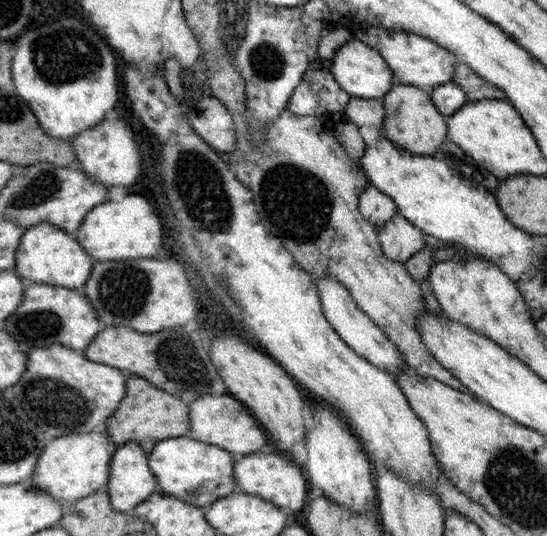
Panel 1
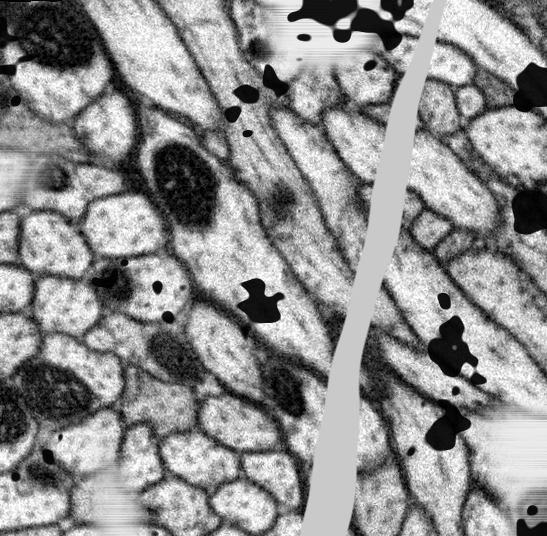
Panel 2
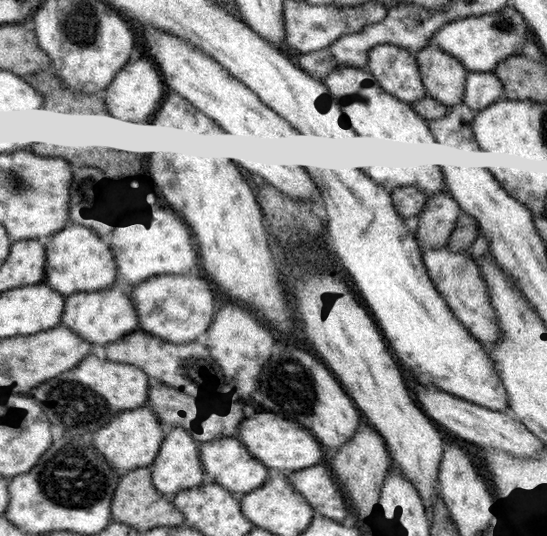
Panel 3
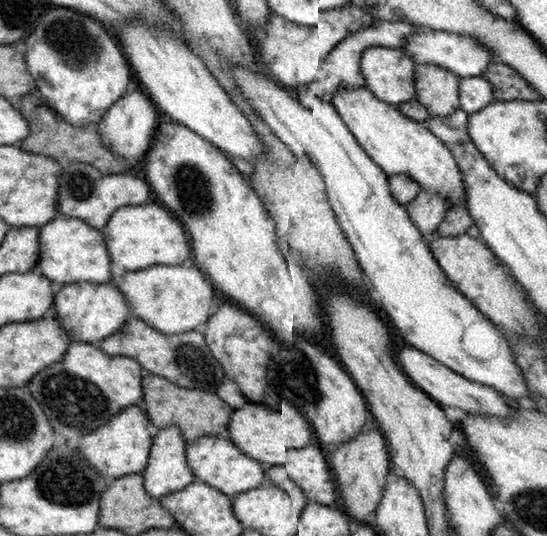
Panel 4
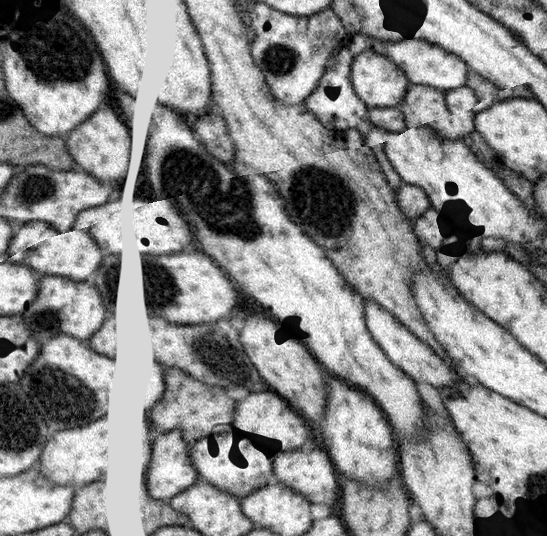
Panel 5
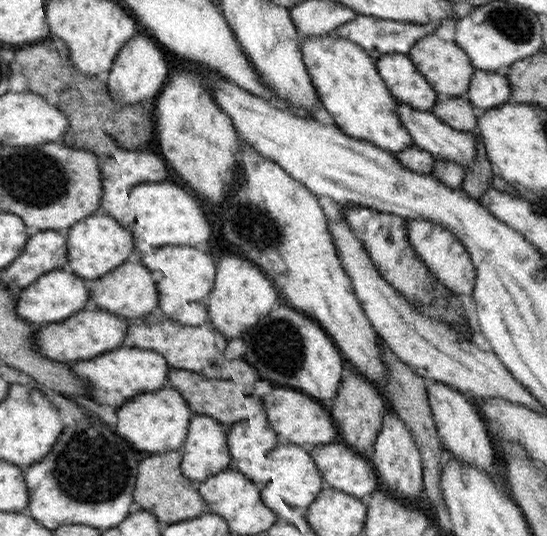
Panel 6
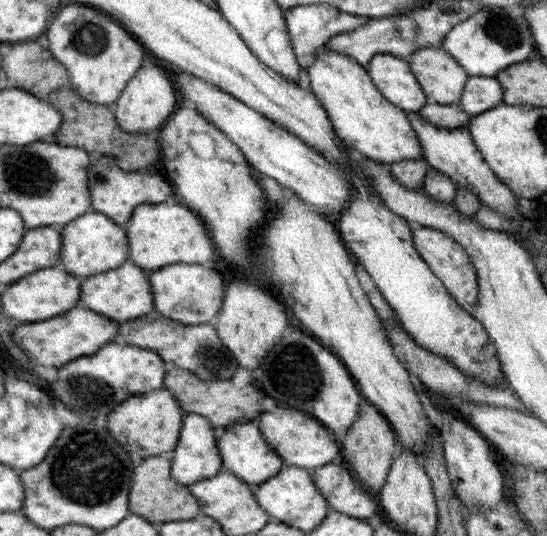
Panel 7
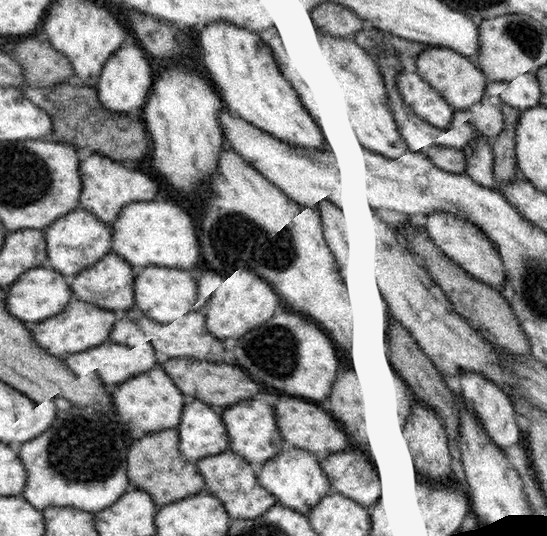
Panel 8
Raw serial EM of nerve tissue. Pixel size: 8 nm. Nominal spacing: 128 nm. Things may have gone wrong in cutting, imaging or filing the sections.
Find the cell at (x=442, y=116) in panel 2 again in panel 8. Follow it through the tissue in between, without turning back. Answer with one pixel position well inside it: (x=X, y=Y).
(x=453, y=76)

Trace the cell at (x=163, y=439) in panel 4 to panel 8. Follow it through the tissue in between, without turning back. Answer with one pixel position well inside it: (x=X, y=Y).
(x=203, y=432)

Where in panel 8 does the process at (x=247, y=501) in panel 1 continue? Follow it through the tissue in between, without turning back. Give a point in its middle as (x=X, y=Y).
(x=296, y=477)

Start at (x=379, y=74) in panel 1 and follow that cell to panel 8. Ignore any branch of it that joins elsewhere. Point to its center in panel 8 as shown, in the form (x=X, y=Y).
(x=416, y=92)

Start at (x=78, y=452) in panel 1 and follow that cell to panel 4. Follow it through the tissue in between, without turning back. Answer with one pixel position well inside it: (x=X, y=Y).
(x=122, y=448)

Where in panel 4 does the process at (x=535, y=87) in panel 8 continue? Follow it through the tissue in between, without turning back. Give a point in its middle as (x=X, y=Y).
(x=476, y=93)

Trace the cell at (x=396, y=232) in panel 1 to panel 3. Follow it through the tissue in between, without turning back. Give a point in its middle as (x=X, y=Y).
(x=441, y=214)

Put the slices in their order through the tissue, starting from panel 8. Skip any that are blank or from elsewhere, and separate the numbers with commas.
8, 6, 7, 3, 4, 2, 5, 1

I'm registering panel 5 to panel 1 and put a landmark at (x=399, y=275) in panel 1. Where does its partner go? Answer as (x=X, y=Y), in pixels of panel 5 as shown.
(x=423, y=271)

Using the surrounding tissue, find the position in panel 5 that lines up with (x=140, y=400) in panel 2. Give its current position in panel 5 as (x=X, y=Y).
(x=190, y=399)

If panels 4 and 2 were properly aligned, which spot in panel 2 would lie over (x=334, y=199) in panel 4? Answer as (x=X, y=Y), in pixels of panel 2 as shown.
(x=318, y=204)

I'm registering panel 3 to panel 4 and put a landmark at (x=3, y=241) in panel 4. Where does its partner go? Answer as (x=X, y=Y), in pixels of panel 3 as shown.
(x=3, y=255)

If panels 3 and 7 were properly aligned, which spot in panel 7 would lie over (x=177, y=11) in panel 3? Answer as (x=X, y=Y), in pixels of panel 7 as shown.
(x=183, y=35)

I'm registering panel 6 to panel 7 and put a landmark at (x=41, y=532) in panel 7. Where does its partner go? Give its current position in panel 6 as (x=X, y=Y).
(x=39, y=535)

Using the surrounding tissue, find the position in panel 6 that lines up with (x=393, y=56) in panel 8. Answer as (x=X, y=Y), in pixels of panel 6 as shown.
(x=385, y=41)

